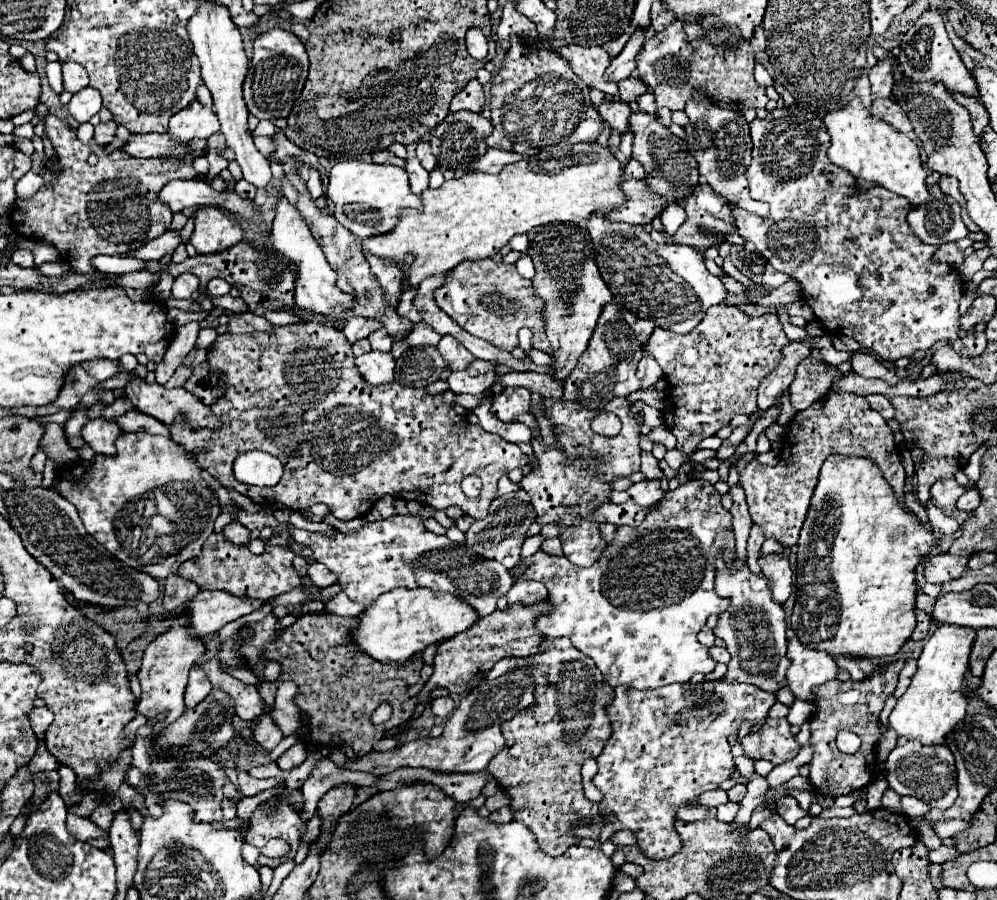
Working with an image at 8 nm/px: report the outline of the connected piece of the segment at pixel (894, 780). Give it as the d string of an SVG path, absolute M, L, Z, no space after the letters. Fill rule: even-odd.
M904 743L898 745L890 751L888 759L886 759L886 779L888 785L898 793L898 795L912 795L918 797L922 801L926 801L926 805L930 805L930 809L940 809L946 811L948 807L954 805L956 801L956 765L954 765L954 755L948 747L924 747L920 743Z

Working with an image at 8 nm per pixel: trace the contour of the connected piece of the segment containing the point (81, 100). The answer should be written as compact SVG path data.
M84 87L78 93L72 95L70 103L66 105L68 113L78 121L78 123L86 123L90 121L92 115L96 115L102 107L102 97L94 87Z

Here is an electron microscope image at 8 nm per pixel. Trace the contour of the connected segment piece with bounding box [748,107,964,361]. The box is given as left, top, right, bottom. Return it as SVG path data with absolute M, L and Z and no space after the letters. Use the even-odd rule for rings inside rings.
M792 107L792 109L774 109L766 115L766 119L754 119L750 123L750 133L752 133L752 163L748 167L748 181L750 181L750 195L752 199L756 201L766 201L770 203L770 229L768 229L768 239L766 241L754 241L754 247L770 261L770 265L776 269L776 271L782 271L786 275L790 275L792 279L796 279L802 289L804 289L804 299L806 303L810 305L814 317L828 329L828 333L832 337L842 337L842 335L848 335L852 339L856 339L862 347L868 347L872 351L874 357L878 357L880 361L896 361L900 357L910 357L914 351L928 351L932 349L934 343L938 341L948 341L948 343L954 343L960 339L958 331L960 331L960 311L958 311L958 301L962 297L962 291L964 291L964 283L962 279L958 277L956 269L952 269L950 265L946 263L934 263L932 261L932 255L938 247L934 245L926 245L922 243L920 239L916 239L906 223L906 213L908 213L908 201L904 197L898 197L896 193L890 193L888 189L882 189L882 187L872 187L868 189L868 193L856 193L854 191L854 177L850 177L850 173L846 173L844 169L832 165L828 159L826 159L826 149L830 145L830 135L822 123L822 119L818 115L812 115L800 107ZM806 149L814 149L810 153L810 167L808 163L804 161L804 153Z

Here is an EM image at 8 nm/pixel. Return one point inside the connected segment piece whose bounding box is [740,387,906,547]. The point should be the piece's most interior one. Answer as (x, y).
(840, 423)

